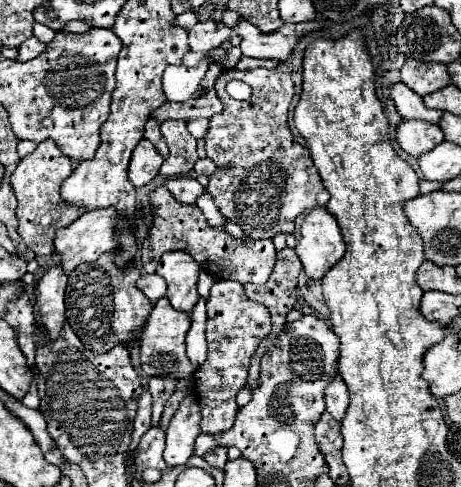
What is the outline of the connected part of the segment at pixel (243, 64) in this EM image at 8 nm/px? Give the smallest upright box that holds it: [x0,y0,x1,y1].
[237,57,279,71]

